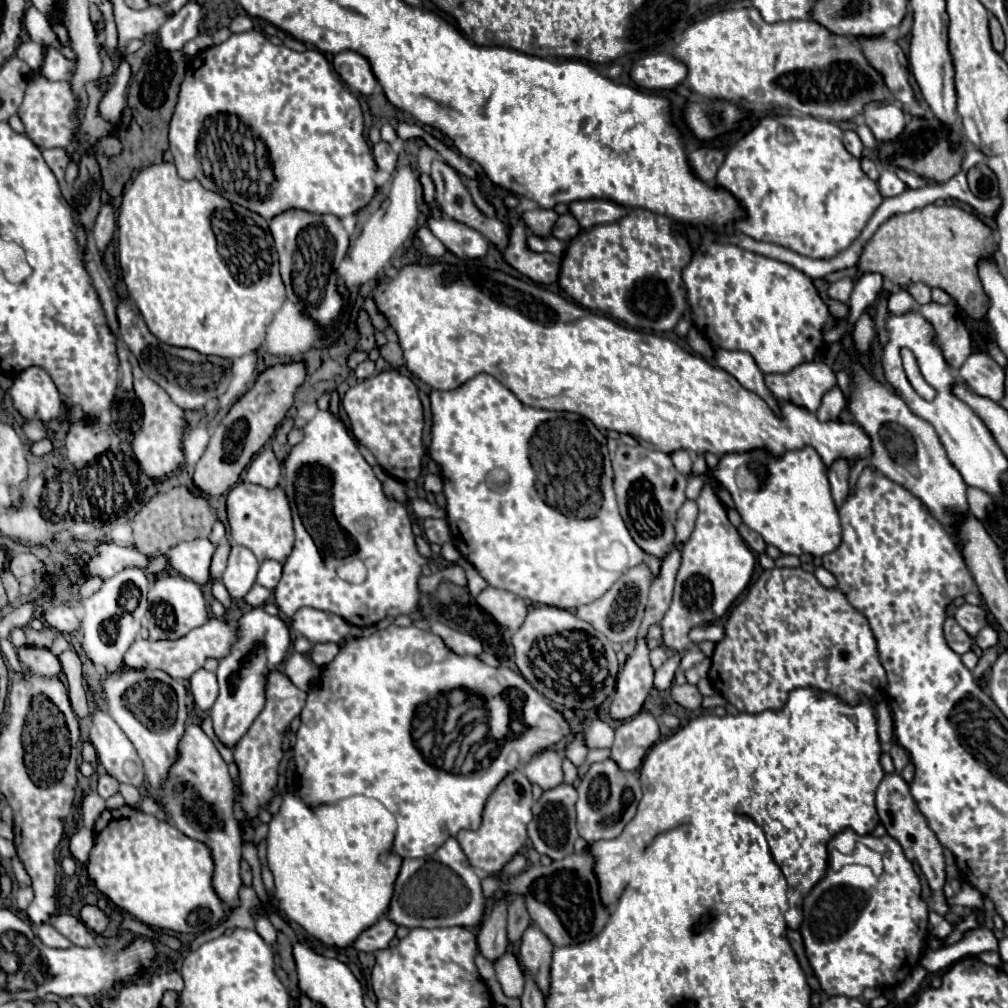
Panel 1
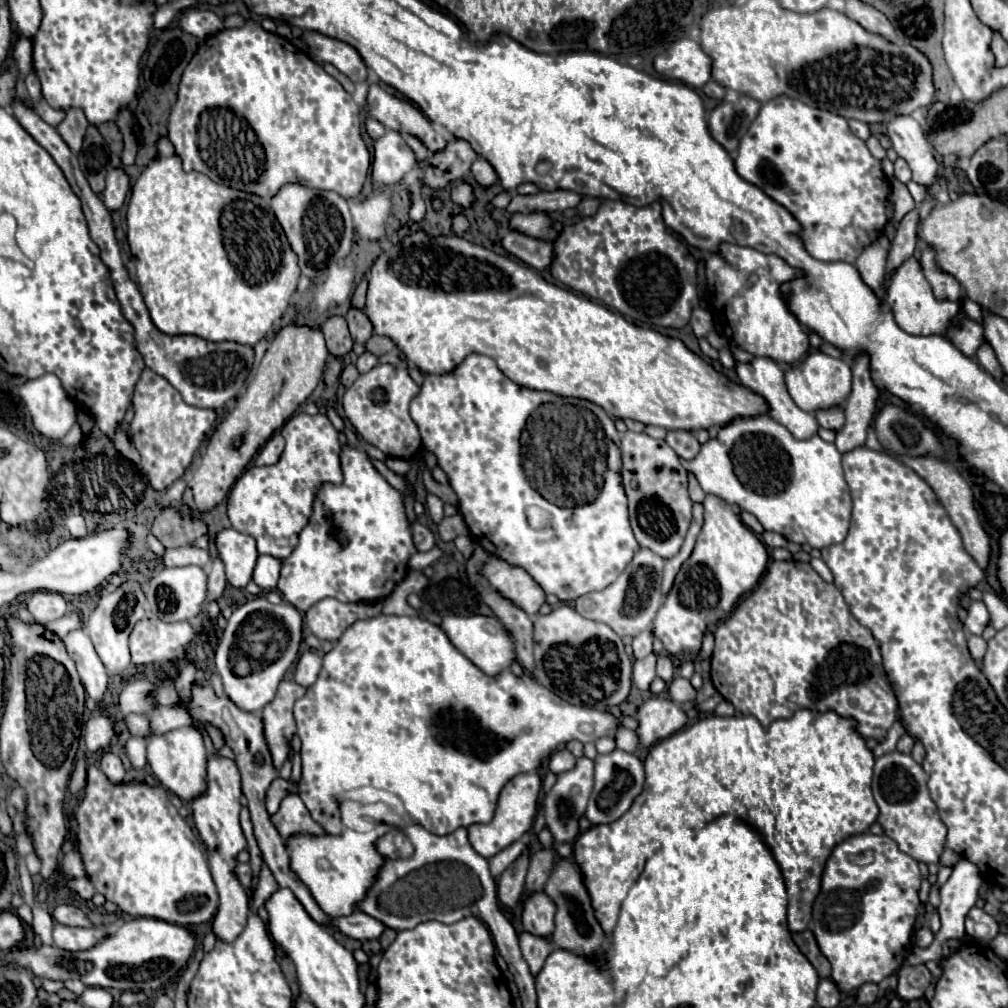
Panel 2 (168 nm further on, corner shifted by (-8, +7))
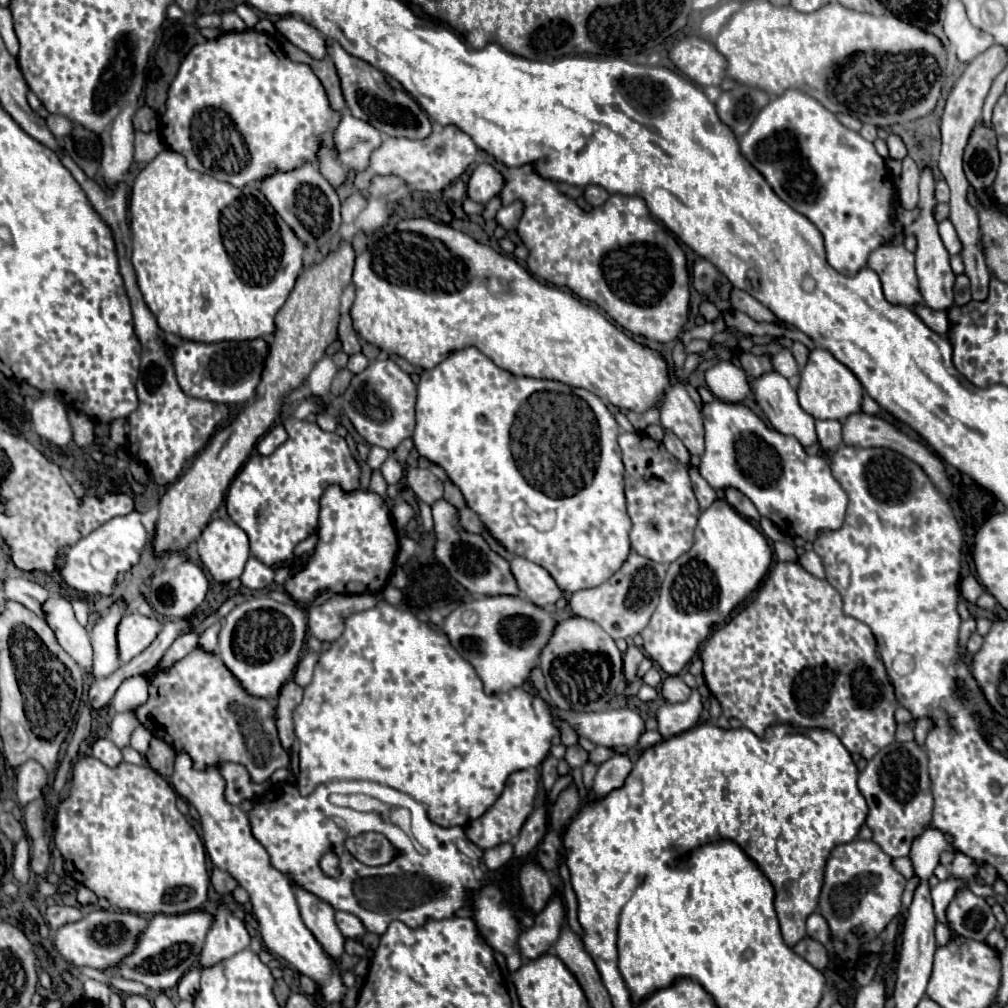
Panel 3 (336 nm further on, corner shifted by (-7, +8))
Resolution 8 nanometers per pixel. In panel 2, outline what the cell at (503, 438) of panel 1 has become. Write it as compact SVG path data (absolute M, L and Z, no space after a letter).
M468 355L452 373L448 375L426 375L426 381L422 383L422 389L416 399L412 399L410 415L420 427L422 435L422 447L430 449L438 457L438 465L444 469L444 473L450 479L452 489L458 495L458 511L464 517L464 523L474 537L474 541L484 547L488 553L504 559L506 563L512 563L514 567L524 567L532 579L546 591L556 595L560 601L578 599L580 595L602 591L604 587L612 585L616 577L628 567L632 557L640 551L640 545L636 543L636 537L632 535L632 527L628 521L628 505L626 495L622 489L622 477L620 477L620 435L614 427L614 421L604 413L602 407L586 401L586 399L574 399L574 397L560 397L546 391L532 391L526 387L520 387L512 383L496 365L494 359L484 355Z

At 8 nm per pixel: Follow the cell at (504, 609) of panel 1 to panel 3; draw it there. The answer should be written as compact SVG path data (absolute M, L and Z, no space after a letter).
M513 558L511 560L511 570L515 574L519 590L533 604L553 606L563 596L563 592L559 590L559 586L555 584L551 574L543 566L533 564L533 562L525 560L525 558Z

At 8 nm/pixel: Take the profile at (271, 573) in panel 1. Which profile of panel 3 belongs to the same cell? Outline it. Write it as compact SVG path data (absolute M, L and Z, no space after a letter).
M251 556L245 564L245 570L239 576L239 580L243 586L247 586L251 590L261 590L261 588L267 588L273 584L273 570L265 564L261 564L255 556Z

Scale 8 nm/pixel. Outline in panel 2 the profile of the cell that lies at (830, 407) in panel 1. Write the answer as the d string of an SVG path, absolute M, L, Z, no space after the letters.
M834 405L834 407L828 407L828 409L820 409L820 411L816 411L816 421L824 429L840 431L840 427L844 425L844 407Z

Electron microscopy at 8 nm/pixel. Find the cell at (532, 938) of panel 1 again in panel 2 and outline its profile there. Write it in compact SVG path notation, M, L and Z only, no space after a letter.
M536 893L528 897L524 901L524 911L522 911L524 931L548 939L554 931L554 913L556 907L544 893Z

